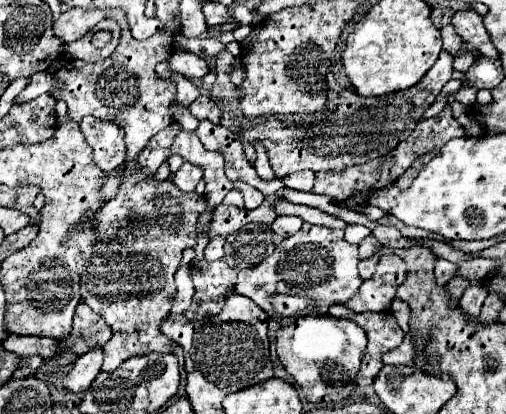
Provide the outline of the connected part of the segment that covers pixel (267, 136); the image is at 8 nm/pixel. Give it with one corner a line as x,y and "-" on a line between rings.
442,50
436,64
424,74
424,78
416,86
408,90
392,92
380,98
364,98
348,88
340,94
338,110
314,126
284,126
276,118
256,124
248,128
242,138
246,158
248,162
256,160
254,142
260,140
266,146
270,166
278,178
284,178
286,174
300,172
300,170
340,172
342,168
364,164
372,158
382,158
414,130
416,122
424,116
426,108
436,100
442,86
452,78
452,72
454,72
452,62
454,62
452,54

